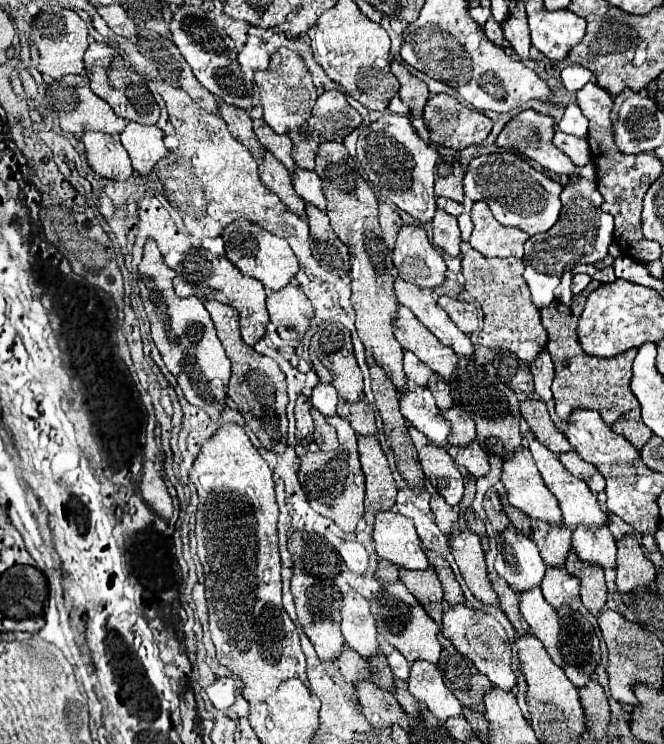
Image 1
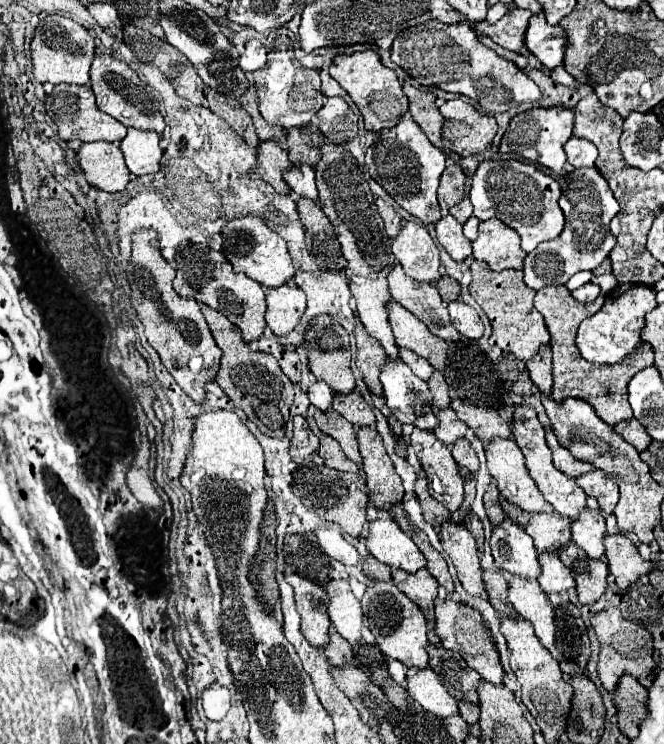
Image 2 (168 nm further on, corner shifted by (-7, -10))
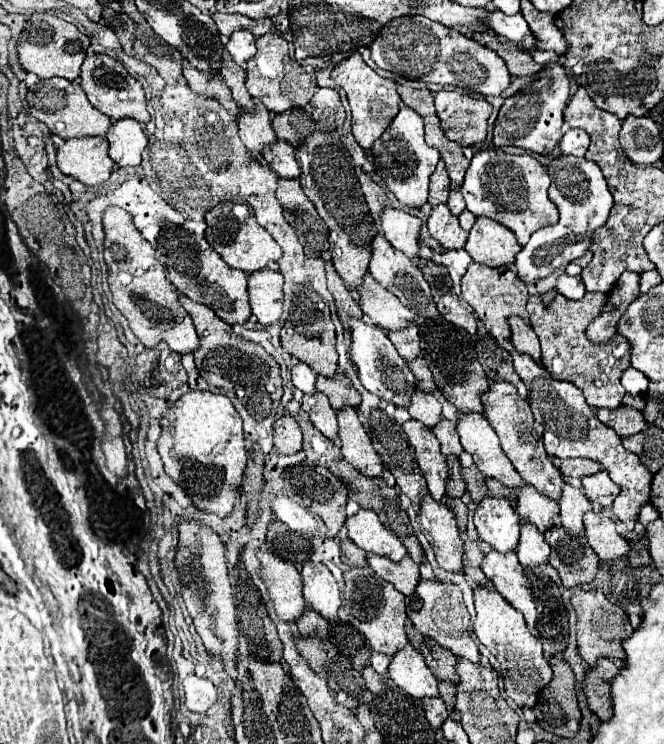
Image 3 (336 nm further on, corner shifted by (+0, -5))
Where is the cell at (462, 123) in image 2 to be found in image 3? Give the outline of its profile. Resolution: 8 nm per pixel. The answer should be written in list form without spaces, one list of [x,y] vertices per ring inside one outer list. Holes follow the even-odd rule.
[[[458,90],[436,94],[436,114],[446,138],[460,146],[474,146],[486,138],[486,122],[492,106],[484,98],[474,98]]]

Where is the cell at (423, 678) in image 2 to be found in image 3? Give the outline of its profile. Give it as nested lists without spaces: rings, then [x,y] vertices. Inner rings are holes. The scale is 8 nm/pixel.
[[[410,644],[392,656],[392,662],[388,666],[388,676],[414,698],[438,696],[438,688],[436,688],[438,682],[434,674],[424,664],[422,654],[414,650]]]

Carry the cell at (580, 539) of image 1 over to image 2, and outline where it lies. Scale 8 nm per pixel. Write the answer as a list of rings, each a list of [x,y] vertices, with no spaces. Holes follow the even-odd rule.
[[[585,509],[581,511],[579,519],[571,525],[571,537],[577,547],[581,547],[591,559],[603,559],[605,557],[605,545],[603,539],[607,535],[605,517],[599,511]]]

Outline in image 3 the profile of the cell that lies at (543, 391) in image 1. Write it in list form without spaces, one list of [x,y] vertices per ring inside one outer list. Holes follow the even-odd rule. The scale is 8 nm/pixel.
[[[512,316],[508,324],[512,330],[510,340],[512,340],[514,348],[522,354],[530,354],[536,362],[540,362],[540,342],[538,342],[538,336],[534,334],[530,322],[520,316]]]

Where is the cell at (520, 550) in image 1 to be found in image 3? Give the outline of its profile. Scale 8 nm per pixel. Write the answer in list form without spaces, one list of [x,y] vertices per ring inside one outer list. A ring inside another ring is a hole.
[[[486,496],[474,512],[474,524],[480,540],[490,544],[498,552],[516,550],[518,520],[520,518],[510,502],[496,496]]]

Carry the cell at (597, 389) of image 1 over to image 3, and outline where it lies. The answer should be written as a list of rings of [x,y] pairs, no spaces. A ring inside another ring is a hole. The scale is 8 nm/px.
[[[586,292],[586,296],[578,302],[562,298],[562,294],[558,294],[548,308],[542,306],[540,294],[530,296],[528,300],[530,326],[534,328],[542,344],[542,364],[550,370],[550,374],[556,380],[574,382],[584,392],[592,408],[614,410],[622,404],[622,396],[626,394],[624,386],[620,384],[620,376],[624,368],[630,366],[630,360],[628,356],[622,356],[622,358],[614,356],[614,346],[618,340],[596,344],[586,336],[588,324],[592,324],[592,320],[602,314],[604,306],[606,306],[606,294],[602,292]]]

